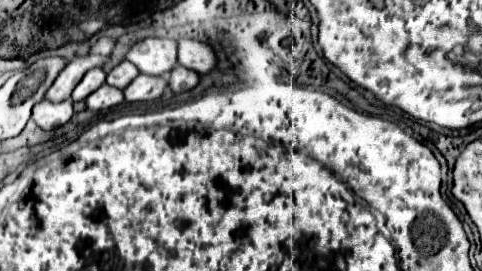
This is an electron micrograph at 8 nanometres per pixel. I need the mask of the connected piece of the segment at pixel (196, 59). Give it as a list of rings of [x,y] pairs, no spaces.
[[[178,40],[178,64],[204,76],[216,64],[216,56],[208,44],[198,40]]]

